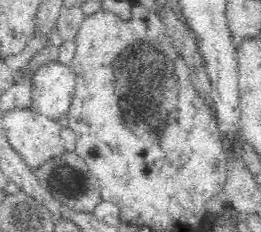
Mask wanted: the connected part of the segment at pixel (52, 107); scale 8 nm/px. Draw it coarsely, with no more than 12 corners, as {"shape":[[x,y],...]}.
{"shape":[[41,63],[31,80],[33,108],[64,116],[74,93],[72,67]]}

